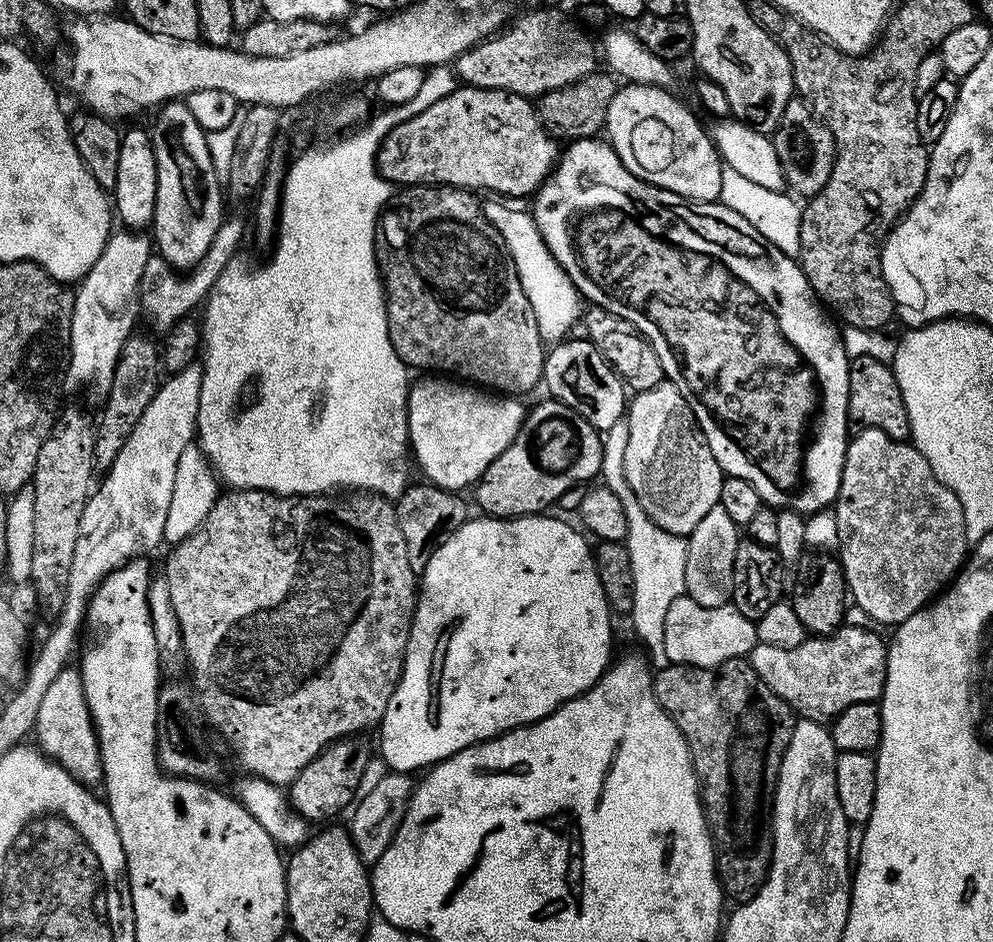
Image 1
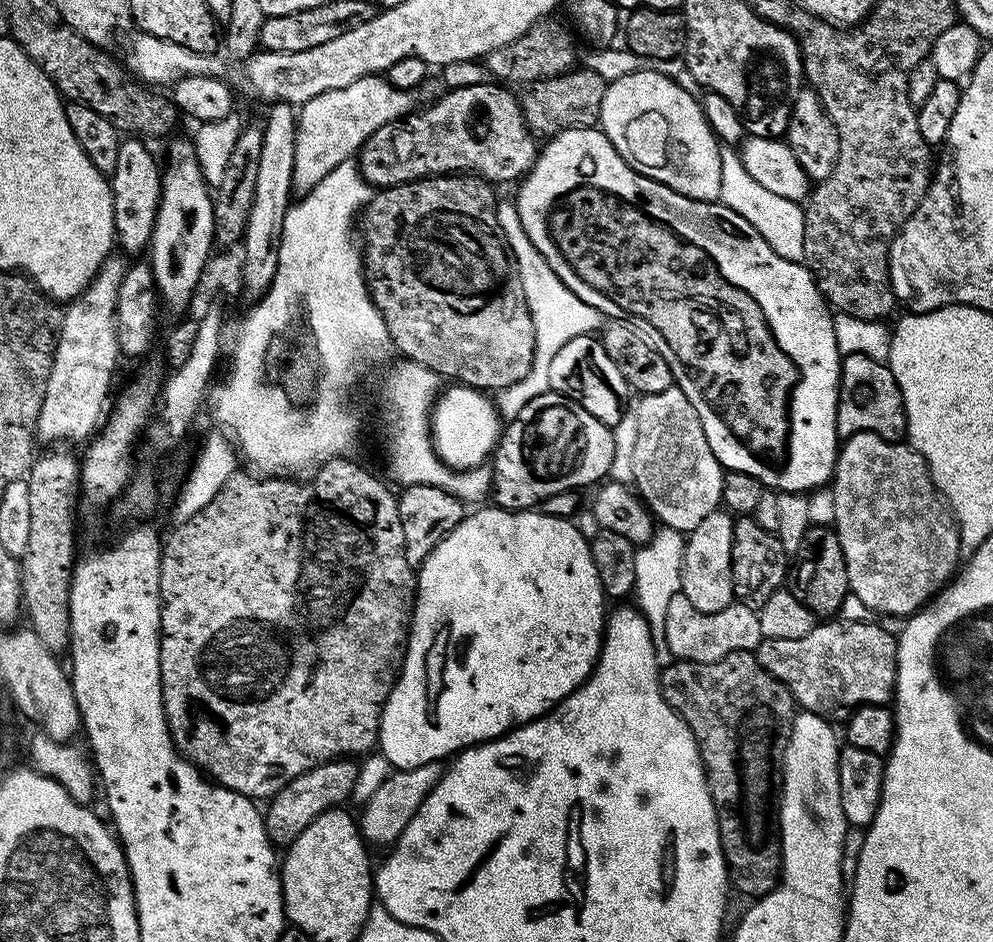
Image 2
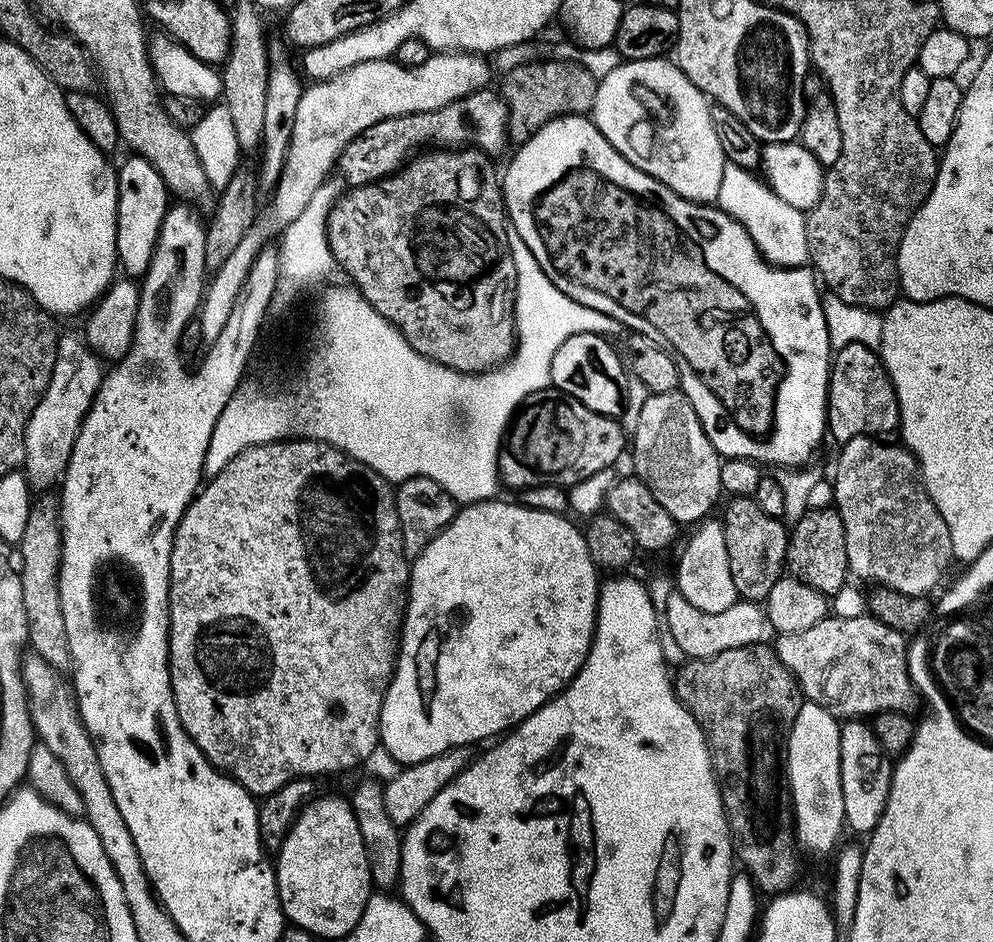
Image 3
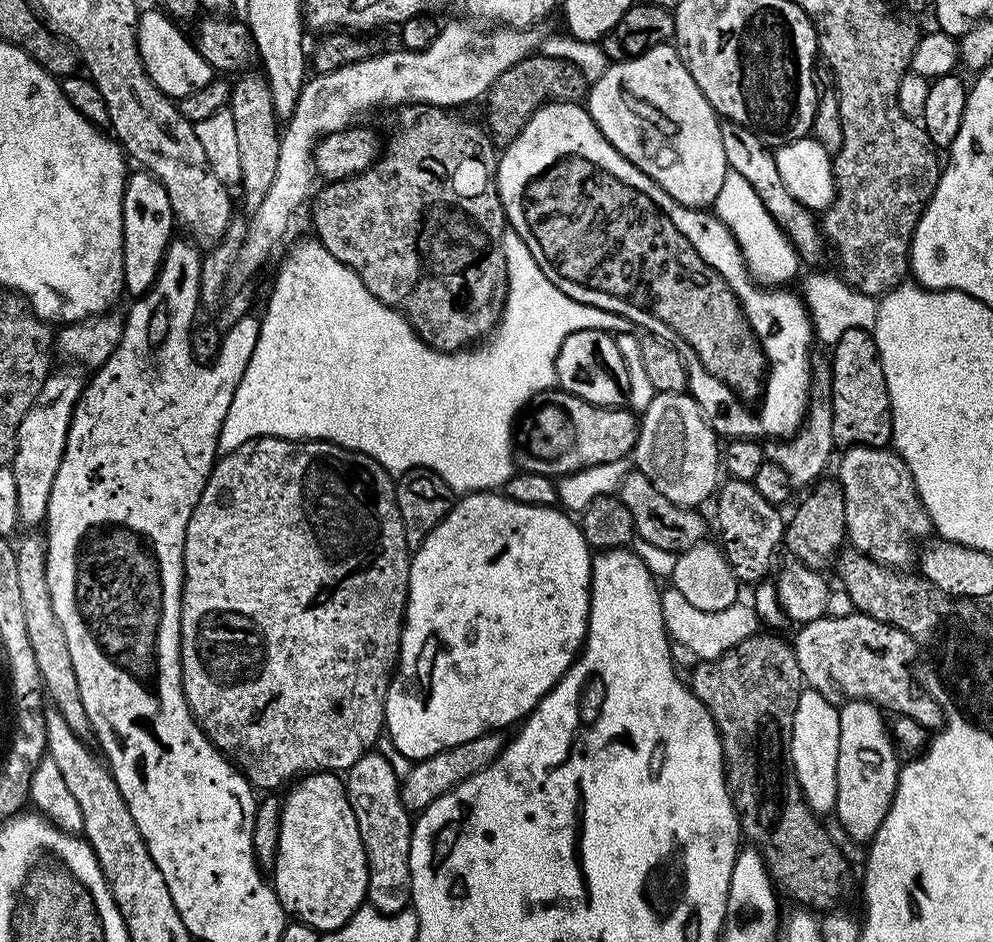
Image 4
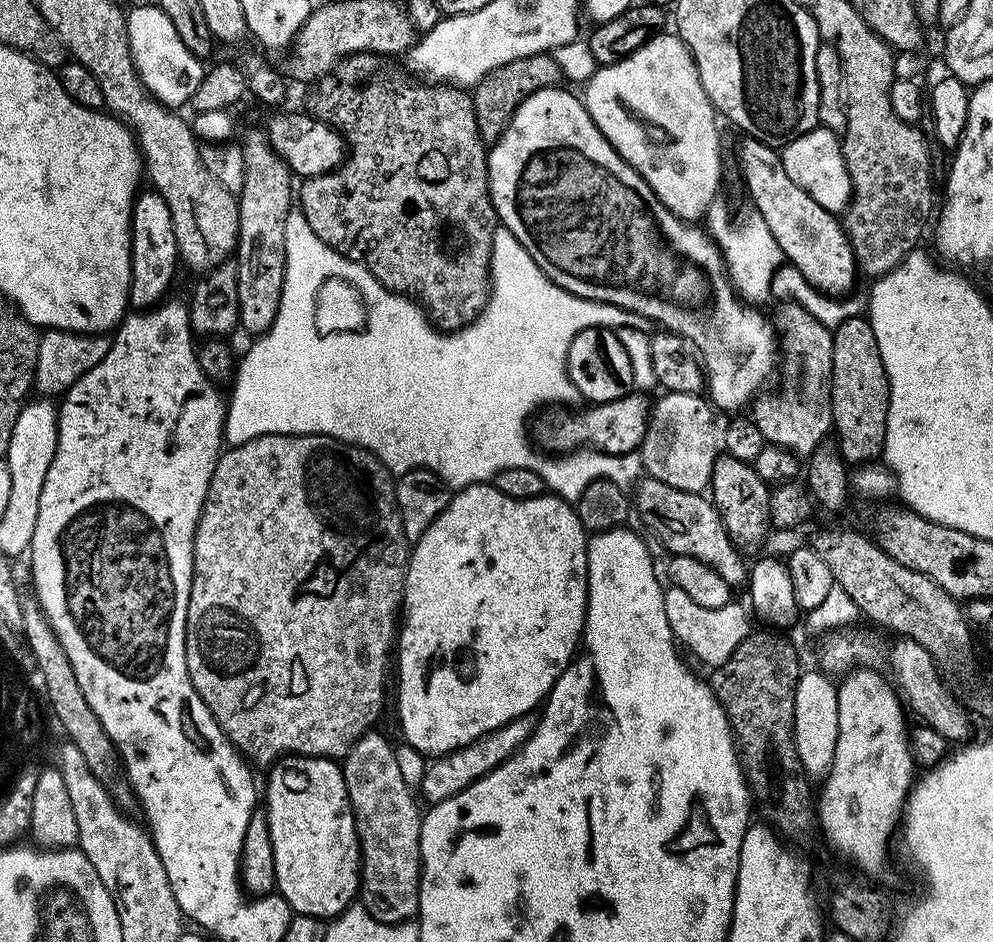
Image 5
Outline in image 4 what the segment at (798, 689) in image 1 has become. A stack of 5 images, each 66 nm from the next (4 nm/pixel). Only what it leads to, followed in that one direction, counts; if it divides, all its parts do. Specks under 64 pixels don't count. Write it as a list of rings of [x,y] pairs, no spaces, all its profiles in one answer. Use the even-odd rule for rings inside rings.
[[[853,611],[848,616],[824,615],[809,624],[799,625],[800,632],[794,639],[798,666],[804,675],[805,685],[811,691],[822,694],[832,704],[840,706],[849,700],[869,700],[881,710],[887,710],[896,716],[914,718],[918,726],[929,730],[939,730],[944,727],[944,711],[942,706],[918,679],[918,664],[916,668],[916,651],[918,645],[910,634],[902,634],[894,626],[886,626],[886,622],[878,622],[874,618]]]

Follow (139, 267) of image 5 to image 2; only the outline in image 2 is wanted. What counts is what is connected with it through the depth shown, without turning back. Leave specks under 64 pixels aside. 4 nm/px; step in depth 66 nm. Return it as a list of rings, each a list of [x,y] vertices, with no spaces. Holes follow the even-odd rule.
[[[140,138],[121,139],[118,162],[110,173],[114,230],[116,231],[115,243],[119,251],[124,254],[149,251],[154,234],[154,222],[158,218],[160,191],[164,185],[161,161],[159,164],[155,154],[143,143],[147,144]]]

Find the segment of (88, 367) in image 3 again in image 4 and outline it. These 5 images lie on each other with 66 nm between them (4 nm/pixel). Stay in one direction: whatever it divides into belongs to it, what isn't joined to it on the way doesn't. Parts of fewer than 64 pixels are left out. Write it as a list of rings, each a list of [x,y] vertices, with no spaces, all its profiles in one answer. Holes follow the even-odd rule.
[[[53,371],[42,386],[34,406],[30,406],[26,418],[22,418],[22,426],[18,426],[16,453],[10,467],[14,482],[18,485],[20,524],[28,530],[35,529],[32,528],[35,524],[36,527],[43,525],[48,512],[50,486],[54,486],[54,474],[58,474],[58,462],[62,462],[62,454],[66,450],[72,415],[86,383],[85,377],[80,377],[81,373],[76,372]]]

